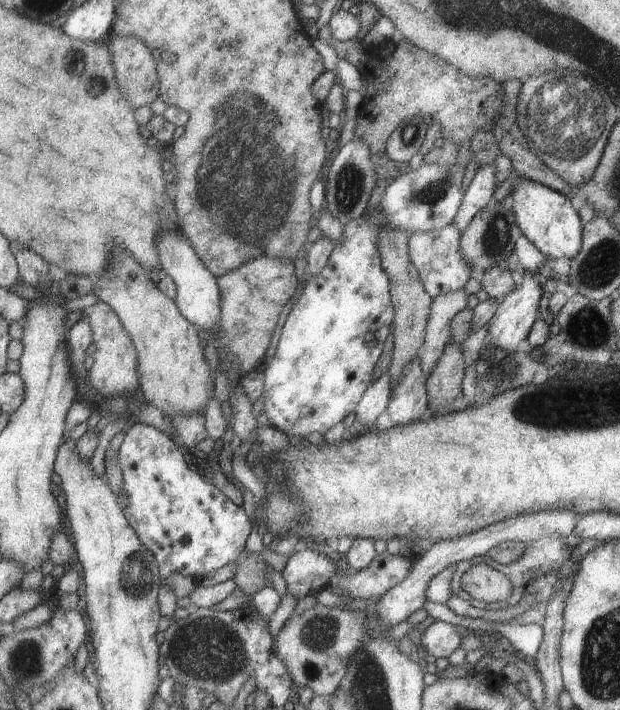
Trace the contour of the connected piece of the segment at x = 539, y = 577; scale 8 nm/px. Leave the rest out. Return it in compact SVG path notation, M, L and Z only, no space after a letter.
M545 535L541 539L536 538L534 540L528 541L526 545L526 550L524 554L512 562L512 564L503 565L499 562L494 562L496 560L488 560L486 564L496 569L498 572L502 572L504 576L508 576L508 580L512 583L512 594L510 598L506 598L505 601L501 601L494 604L483 604L477 599L472 598L462 587L458 586L458 582L454 582L454 596L462 598L462 600L468 600L469 604L476 606L476 608L490 609L490 610L500 610L500 608L508 608L508 606L514 606L526 596L536 596L534 598L533 604L540 605L545 603L550 595L554 592L554 587L556 582L558 582L558 573L560 572L562 565L566 562L571 555L571 549L566 548L565 537L558 535Z

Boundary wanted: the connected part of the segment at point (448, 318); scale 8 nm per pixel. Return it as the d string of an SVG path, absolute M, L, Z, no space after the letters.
M464 288L440 294L432 301L425 341L420 351L420 366L430 375L444 354L446 342L451 338L451 326L456 314L466 308L468 294Z

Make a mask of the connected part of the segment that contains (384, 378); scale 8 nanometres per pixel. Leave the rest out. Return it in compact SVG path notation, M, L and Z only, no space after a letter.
M384 370L384 374L373 380L360 399L355 410L355 430L363 430L375 424L376 418L386 410L390 402L392 389L390 370Z

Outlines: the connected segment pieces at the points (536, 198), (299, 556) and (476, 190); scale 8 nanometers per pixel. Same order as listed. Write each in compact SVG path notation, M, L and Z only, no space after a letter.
M522 176L516 178L511 197L513 200L512 210L514 210L518 228L520 228L522 234L548 258L548 263L550 263L550 260L553 258L569 258L572 260L572 258L578 254L578 250L582 248L583 225L582 220L580 220L580 215L570 202L571 198L559 193L557 190L551 189L549 186L542 185L540 182Z
M314 546L295 552L287 558L281 572L286 581L286 590L294 596L312 595L328 586L337 565Z
M494 163L479 168L466 192L453 220L461 233L466 232L472 218L489 205L496 192L496 168Z

